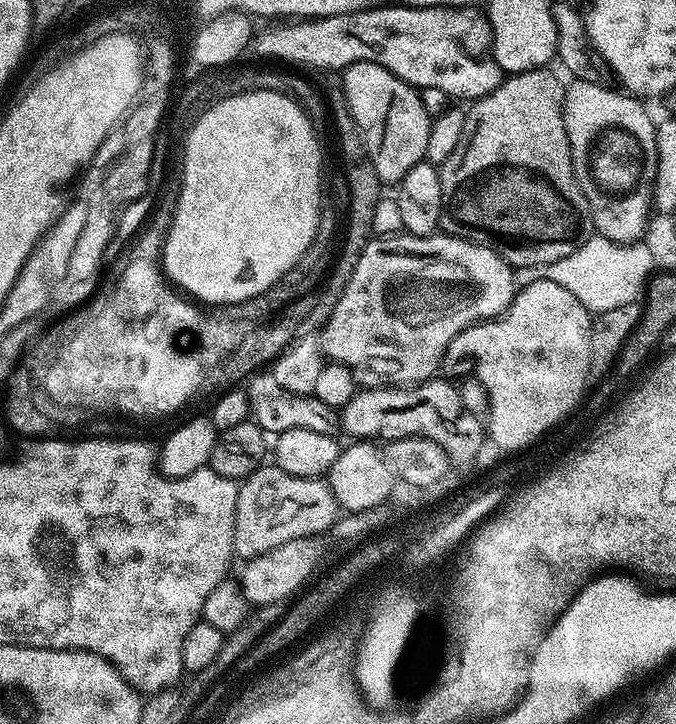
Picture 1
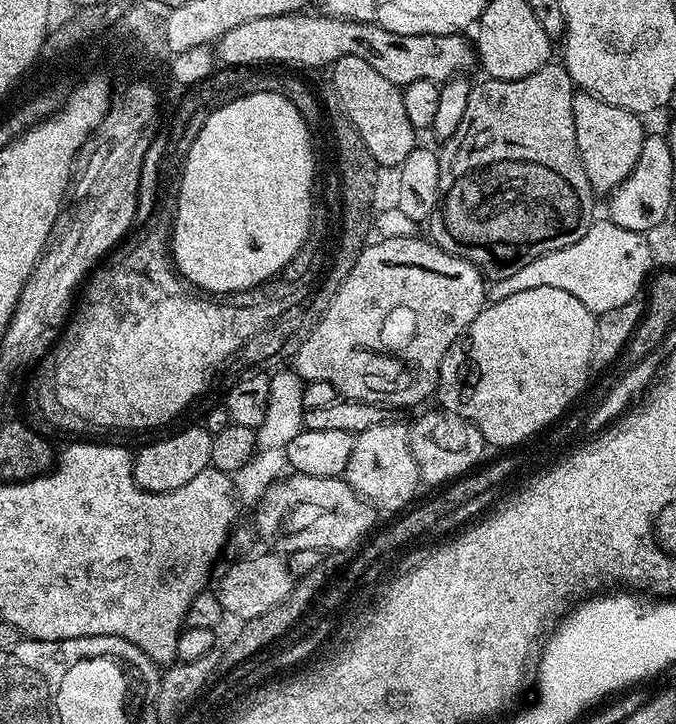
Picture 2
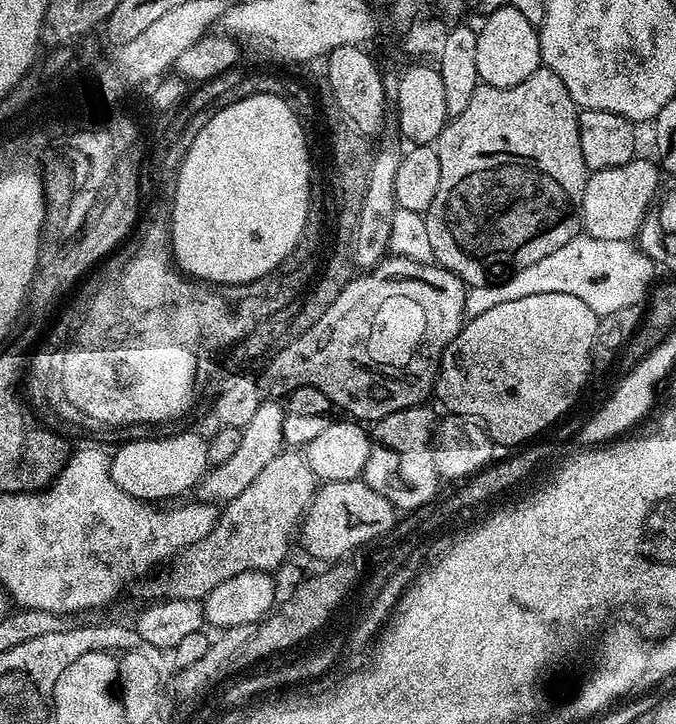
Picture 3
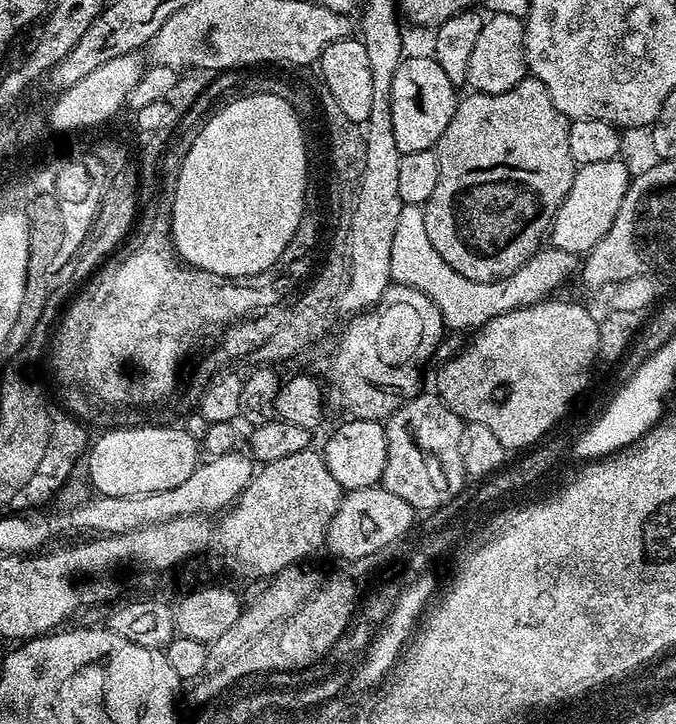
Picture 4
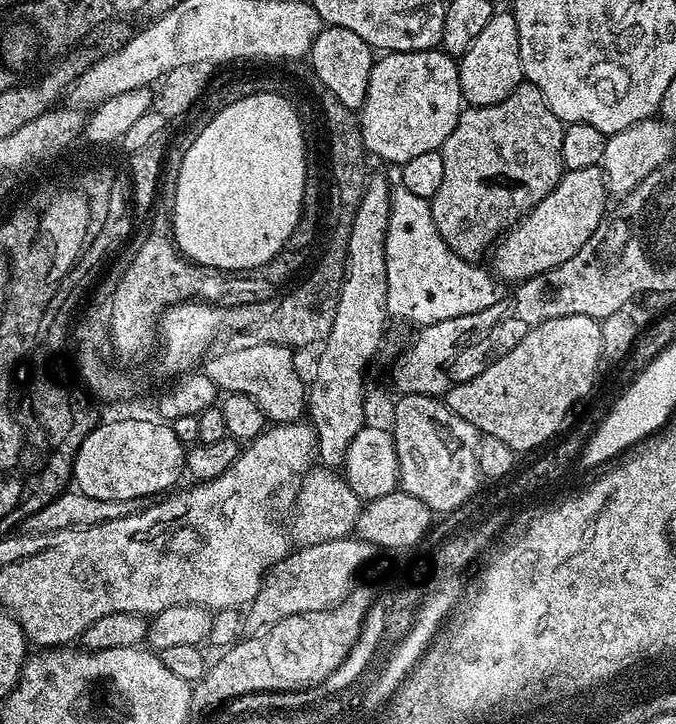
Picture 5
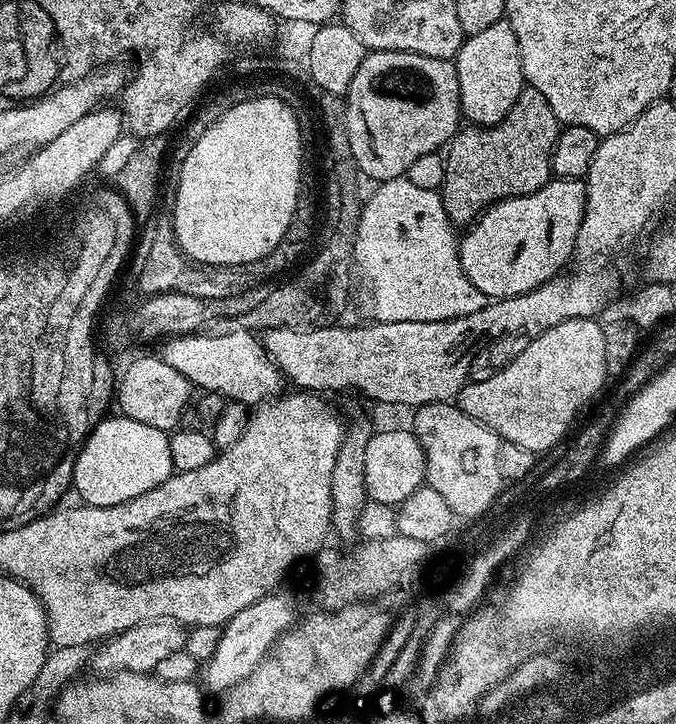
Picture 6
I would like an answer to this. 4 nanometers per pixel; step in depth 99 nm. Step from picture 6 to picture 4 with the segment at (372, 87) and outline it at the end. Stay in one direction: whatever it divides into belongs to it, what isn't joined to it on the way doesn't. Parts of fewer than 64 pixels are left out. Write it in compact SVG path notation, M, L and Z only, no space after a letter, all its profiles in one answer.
M431 55L412 56L401 60L390 86L390 118L394 124L394 142L400 153L435 149L442 130L450 126L450 118L458 103L457 85L446 78L442 66Z

